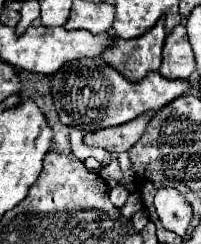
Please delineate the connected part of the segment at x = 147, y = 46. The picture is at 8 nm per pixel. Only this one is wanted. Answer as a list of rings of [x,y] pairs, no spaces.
[[[160,19],[144,37],[116,39],[100,57],[130,81],[144,79],[150,71],[158,71],[162,63],[162,45],[166,39],[164,19]]]

